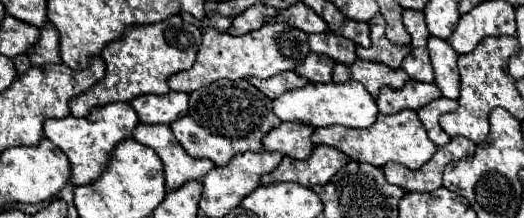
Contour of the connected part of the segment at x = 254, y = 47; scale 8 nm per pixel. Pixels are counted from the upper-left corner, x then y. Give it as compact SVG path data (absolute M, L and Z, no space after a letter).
M266 23L262 29L250 31L240 37L220 33L208 27L202 31L202 47L198 51L194 67L190 71L182 71L170 77L168 85L172 91L192 93L220 79L246 79L246 77L270 79L282 71L294 71L306 59L308 53L310 53L308 35L302 33L300 29L294 29L288 23Z

